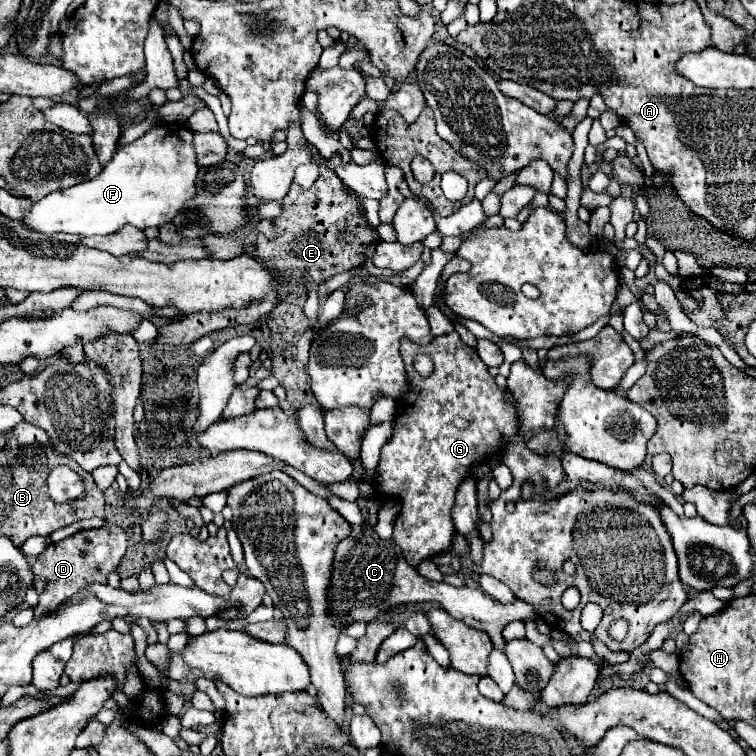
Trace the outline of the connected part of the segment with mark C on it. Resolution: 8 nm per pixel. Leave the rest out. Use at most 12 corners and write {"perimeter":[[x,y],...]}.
{"perimeter":[[360,534],[338,544],[330,608],[370,622],[388,606],[436,600],[490,634],[536,618],[482,590],[432,582],[394,540]]}

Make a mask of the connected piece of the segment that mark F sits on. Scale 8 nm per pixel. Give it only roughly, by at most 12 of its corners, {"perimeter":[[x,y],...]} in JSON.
{"perimeter":[[154,126],[22,216],[42,234],[174,220],[196,192],[192,132]]}

